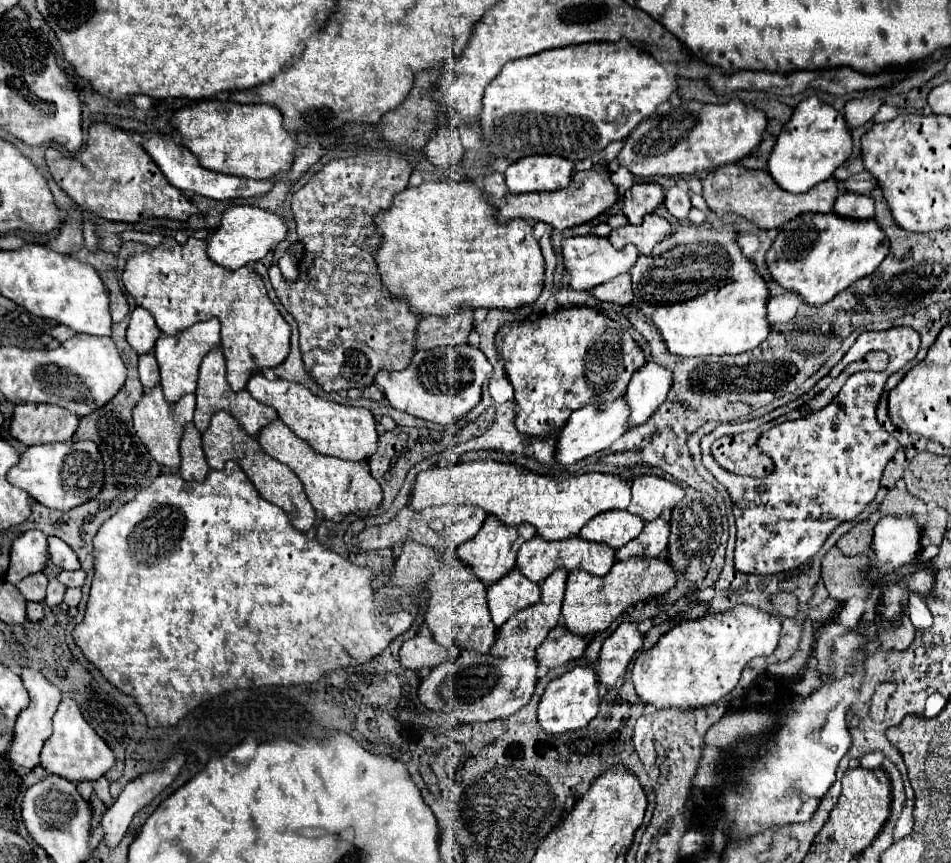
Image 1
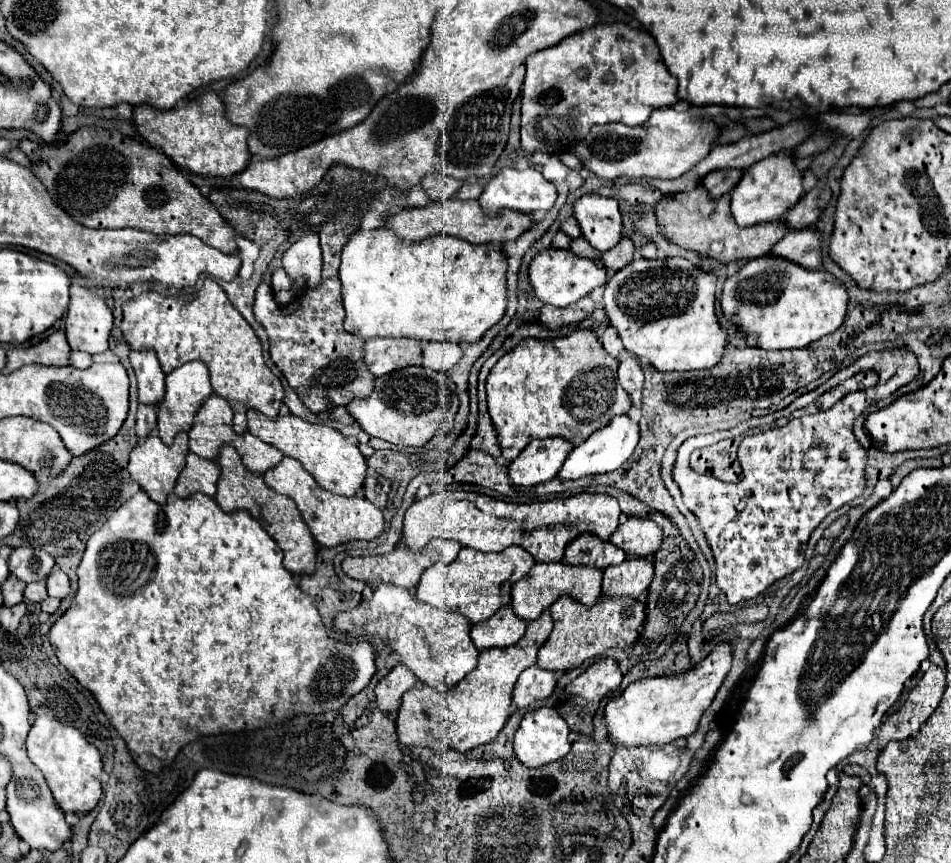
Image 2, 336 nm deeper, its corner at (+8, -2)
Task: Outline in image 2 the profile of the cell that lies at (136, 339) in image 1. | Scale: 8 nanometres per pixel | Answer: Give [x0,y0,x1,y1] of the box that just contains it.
[130,350,164,406]

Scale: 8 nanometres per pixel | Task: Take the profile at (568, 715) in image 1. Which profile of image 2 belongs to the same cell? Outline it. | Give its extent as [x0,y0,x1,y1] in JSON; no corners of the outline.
[514,708,570,768]

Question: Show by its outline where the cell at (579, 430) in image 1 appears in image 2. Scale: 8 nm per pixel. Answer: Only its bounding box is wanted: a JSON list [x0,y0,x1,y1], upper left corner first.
[508,438,572,486]

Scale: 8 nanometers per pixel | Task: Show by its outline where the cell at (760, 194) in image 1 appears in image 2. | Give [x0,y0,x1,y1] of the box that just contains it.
[654,186,786,264]

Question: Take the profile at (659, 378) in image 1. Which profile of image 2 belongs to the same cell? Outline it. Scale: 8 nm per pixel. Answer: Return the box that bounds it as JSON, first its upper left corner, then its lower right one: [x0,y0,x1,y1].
[558,416,638,480]

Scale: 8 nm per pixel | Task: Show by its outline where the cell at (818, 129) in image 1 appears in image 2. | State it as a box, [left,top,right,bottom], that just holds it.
[730,152,802,228]

